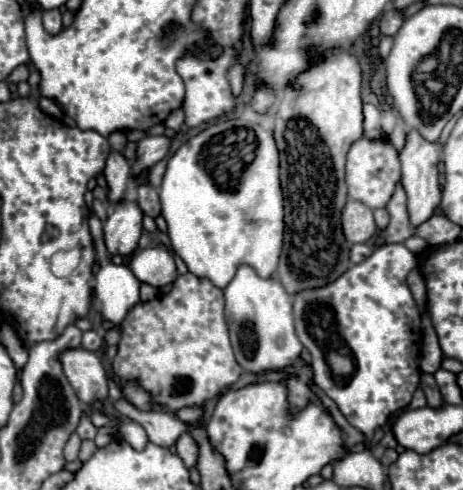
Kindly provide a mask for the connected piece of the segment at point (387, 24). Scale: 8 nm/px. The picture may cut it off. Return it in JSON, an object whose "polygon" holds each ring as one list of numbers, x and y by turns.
{"polygon":[[386,9,382,19,380,19,380,33,382,35,396,35,398,29,402,27,402,17,394,9]]}

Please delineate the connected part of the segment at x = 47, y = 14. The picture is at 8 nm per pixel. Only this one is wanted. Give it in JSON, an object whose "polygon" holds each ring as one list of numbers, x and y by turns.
{"polygon":[[58,9,44,11,44,13,42,13,42,21,44,21,44,29,46,29,50,35,56,35,58,31,62,31,62,17,60,17,60,11,58,11]]}

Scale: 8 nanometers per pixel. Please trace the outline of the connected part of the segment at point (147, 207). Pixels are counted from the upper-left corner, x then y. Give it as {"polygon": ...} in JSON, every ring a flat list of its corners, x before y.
{"polygon":[[140,185,138,187,138,197,136,197,138,207,148,213,150,217,156,217,160,213,160,199,156,189,152,189,150,185]]}

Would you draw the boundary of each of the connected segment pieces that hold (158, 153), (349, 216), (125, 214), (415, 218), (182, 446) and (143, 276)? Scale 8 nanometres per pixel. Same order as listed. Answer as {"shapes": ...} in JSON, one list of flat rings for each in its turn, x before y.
{"shapes":[[[158,135,158,137,144,137,138,141,138,151,136,151,136,161,134,161,134,173,146,171,150,165,158,163,164,159,170,151,172,139,168,135]],[[348,199,342,209,342,233,348,243,368,243,376,235,372,209,360,201]],[[116,203,104,221,104,243,110,255,132,255,142,231,142,211,136,203]],[[408,131,406,133,406,143,400,153,400,163,402,163,402,187,408,195,408,213,410,213,410,223,420,225,430,215,434,213,436,205,440,203,440,185,438,185,438,163,442,157,442,145,438,141,430,143,418,135,418,131]],[[182,433,176,441,176,451,178,455,182,457,182,461,188,465,188,467,194,467,196,465,196,457,198,457,198,445,196,441,188,435,188,433]],[[148,247,138,251,136,255,132,255,128,267,138,281,148,283,152,287,170,285,178,277,172,253,160,247]]]}

